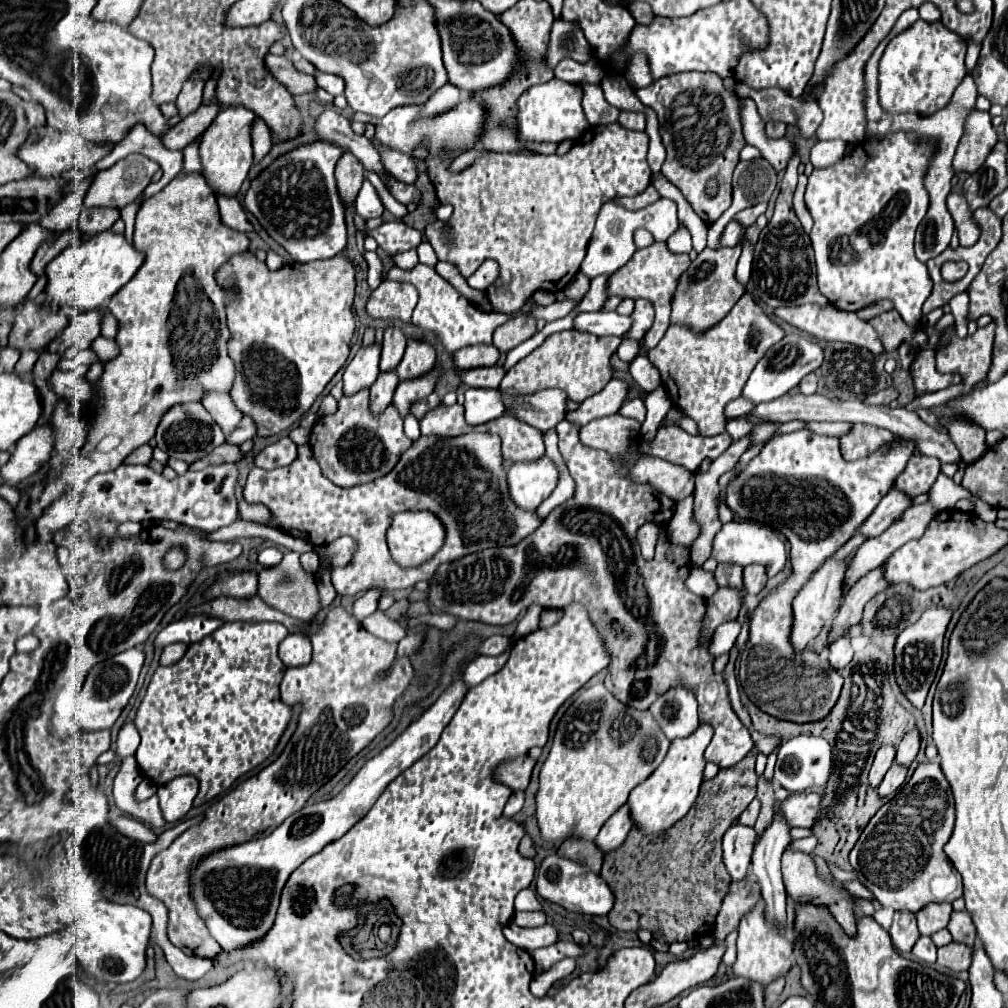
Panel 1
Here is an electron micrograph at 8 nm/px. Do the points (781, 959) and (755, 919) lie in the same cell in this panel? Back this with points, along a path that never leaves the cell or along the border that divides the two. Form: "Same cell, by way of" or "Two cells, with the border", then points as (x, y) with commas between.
Same cell, by way of (775, 957)

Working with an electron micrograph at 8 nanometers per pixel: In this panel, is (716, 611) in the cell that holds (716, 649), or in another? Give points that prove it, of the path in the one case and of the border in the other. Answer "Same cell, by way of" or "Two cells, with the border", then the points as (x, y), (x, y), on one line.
Two cells, with the border (710, 639), (710, 637), (712, 637), (712, 635), (716, 632), (716, 629), (720, 627), (721, 624), (737, 619)

